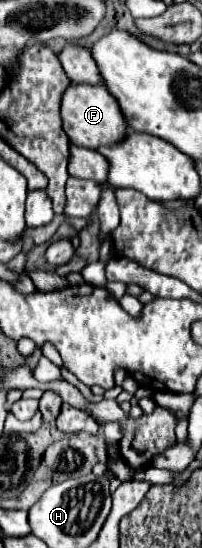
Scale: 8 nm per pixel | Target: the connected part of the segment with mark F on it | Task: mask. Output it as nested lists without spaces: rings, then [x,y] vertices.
[[[71,83],[61,99],[61,121],[69,141],[77,147],[99,149],[101,145],[113,145],[121,141],[125,135],[125,119],[119,111],[119,105],[103,85]]]

